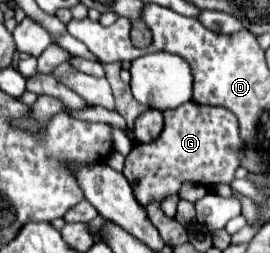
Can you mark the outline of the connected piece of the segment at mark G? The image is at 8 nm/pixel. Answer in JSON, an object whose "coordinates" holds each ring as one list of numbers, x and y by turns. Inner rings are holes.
{"coordinates":[[185,103,183,107,165,111,165,129,153,143,137,143,131,149,125,159,123,175,131,183,139,203,145,207,151,201,163,201,167,195,177,193,183,181,193,181,205,187,231,183,239,167,239,151,239,123,231,111]]}

